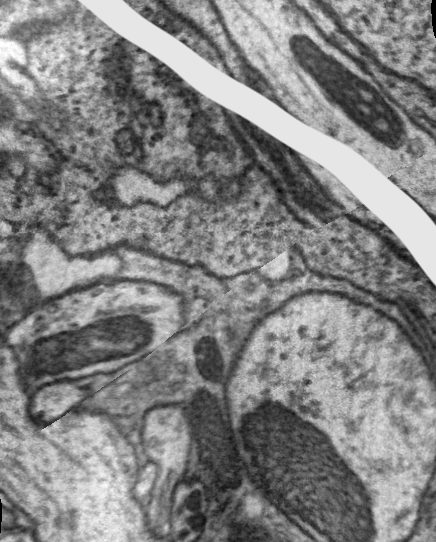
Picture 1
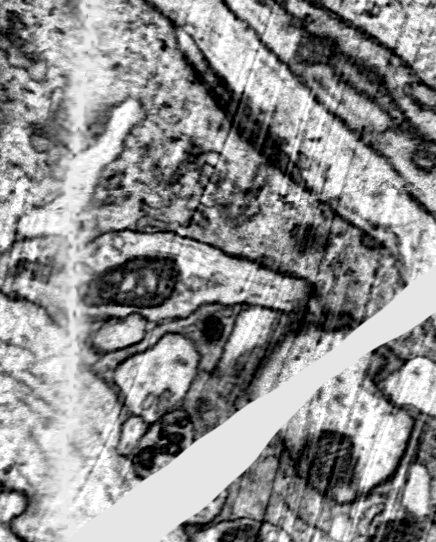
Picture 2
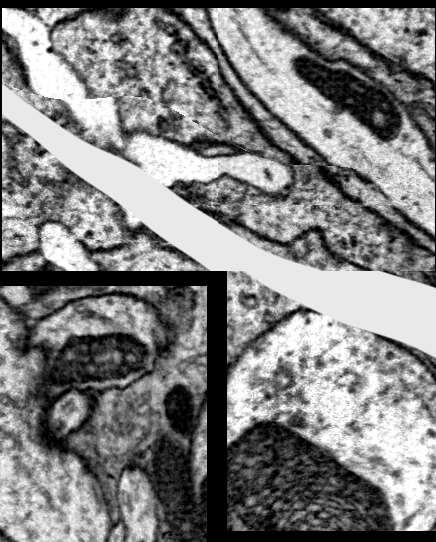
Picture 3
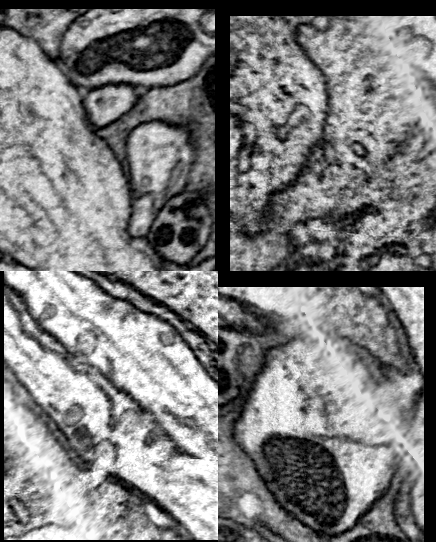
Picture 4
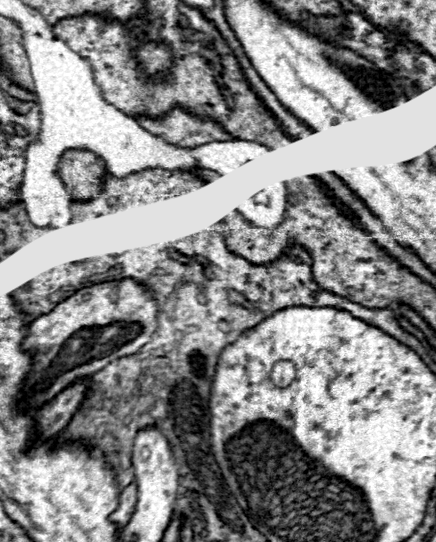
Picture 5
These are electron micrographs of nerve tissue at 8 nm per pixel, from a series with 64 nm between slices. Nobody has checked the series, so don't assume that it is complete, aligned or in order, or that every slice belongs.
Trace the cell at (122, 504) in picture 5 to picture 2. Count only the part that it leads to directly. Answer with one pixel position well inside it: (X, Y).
(133, 429)

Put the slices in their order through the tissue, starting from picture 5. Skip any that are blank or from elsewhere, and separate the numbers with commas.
5, 3, 1, 4, 2

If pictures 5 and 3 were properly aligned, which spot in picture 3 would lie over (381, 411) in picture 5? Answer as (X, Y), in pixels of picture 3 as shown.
(393, 418)

